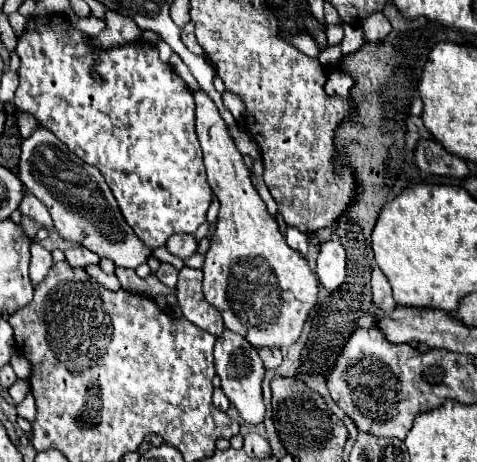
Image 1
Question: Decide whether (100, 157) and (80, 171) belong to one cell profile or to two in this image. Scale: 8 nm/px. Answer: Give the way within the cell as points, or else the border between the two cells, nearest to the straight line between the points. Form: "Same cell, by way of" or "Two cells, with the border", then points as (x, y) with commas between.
Two cells, with the border (47, 128), (69, 148), (71, 153), (79, 156), (84, 162), (98, 168), (102, 173), (105, 183), (110, 187), (120, 210)

